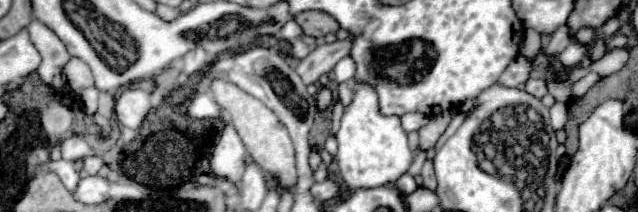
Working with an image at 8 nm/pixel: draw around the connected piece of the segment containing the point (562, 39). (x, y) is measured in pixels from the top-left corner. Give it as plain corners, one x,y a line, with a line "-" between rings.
562,24
550,38
550,44
546,48
546,54
548,56
558,56
568,44
572,42
572,36
570,36
570,28
566,24

